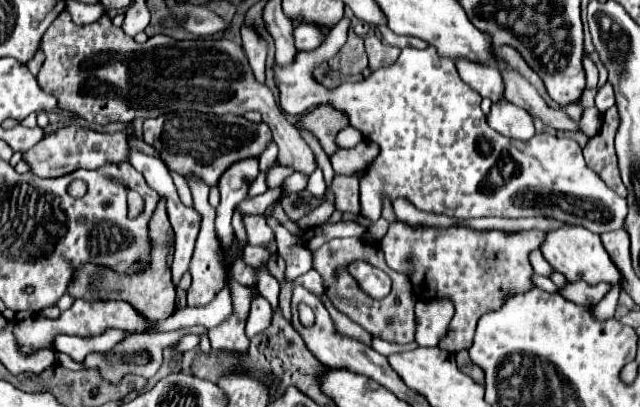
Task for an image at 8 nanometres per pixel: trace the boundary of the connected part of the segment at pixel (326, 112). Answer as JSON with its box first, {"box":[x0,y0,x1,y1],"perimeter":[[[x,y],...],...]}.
{"box":[295,107,349,155],"perimeter":[[[315,107],[309,113],[301,115],[301,119],[295,123],[297,129],[305,129],[313,133],[327,155],[333,155],[339,149],[335,145],[335,135],[347,125],[349,119],[333,107]]]}

